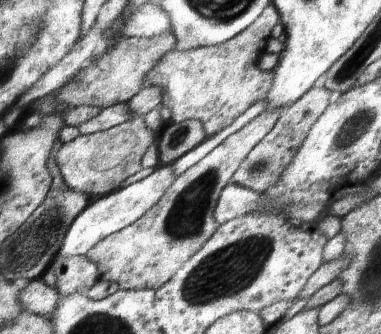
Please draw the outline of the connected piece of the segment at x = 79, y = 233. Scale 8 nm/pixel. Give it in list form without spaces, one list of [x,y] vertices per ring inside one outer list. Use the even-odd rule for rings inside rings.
[[[172,165],[158,166],[150,176],[146,176],[143,180],[134,182],[126,188],[120,188],[111,194],[106,194],[103,198],[98,198],[72,222],[64,241],[62,241],[58,256],[87,255],[102,240],[136,223],[136,220],[147,215],[163,199],[168,188],[175,183],[176,178]]]

